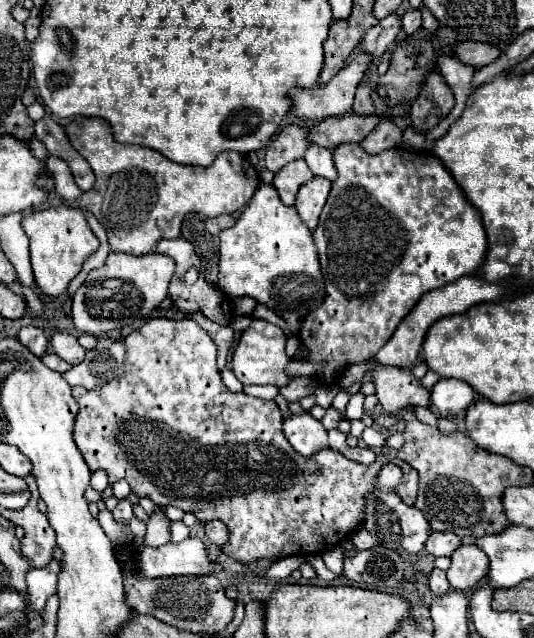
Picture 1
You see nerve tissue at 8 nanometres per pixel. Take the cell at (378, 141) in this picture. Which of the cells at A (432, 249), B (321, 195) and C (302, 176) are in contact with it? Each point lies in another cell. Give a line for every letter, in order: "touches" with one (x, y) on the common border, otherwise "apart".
A: touches (377, 153)
B: apart
C: apart

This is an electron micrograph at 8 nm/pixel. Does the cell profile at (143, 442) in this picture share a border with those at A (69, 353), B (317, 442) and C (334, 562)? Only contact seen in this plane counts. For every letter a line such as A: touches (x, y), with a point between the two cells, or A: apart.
A: apart
B: touches (293, 447)
C: touches (331, 548)

